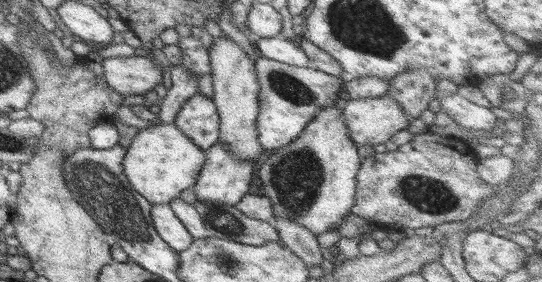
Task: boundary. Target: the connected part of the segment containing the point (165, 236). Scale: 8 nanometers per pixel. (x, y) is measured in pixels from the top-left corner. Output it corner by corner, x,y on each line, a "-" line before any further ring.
152,204
149,214
154,231
164,243
167,243
177,252
186,249
190,245
193,237
173,214
169,204

